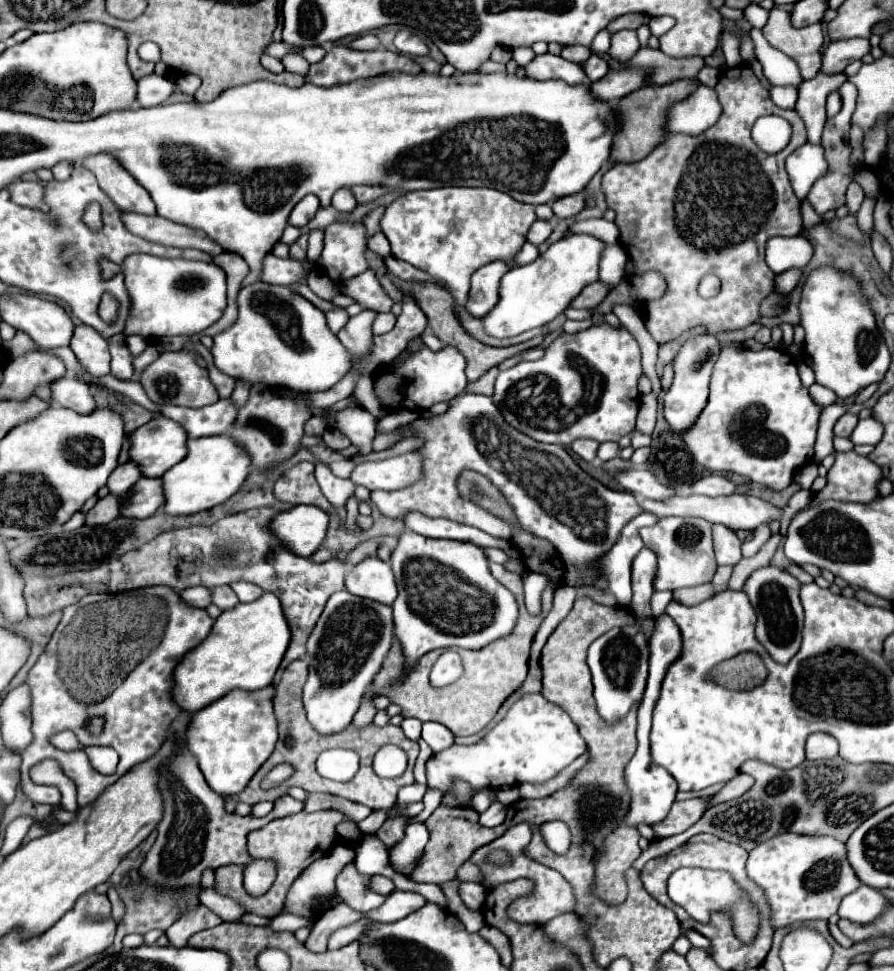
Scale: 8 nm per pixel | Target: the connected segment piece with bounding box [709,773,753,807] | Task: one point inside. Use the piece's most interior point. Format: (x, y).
(743, 783)

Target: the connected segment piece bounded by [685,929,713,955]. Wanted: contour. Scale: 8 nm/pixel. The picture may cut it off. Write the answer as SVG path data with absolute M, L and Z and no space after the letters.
M693 929L685 931L685 935L689 937L689 941L691 941L691 945L693 945L693 947L701 947L701 949L705 949L709 955L713 955L713 947L711 947L711 941L709 941L707 937L703 937L703 935L695 933Z

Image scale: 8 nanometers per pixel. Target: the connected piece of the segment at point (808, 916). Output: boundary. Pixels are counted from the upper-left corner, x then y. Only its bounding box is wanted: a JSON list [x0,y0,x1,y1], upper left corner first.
[747,833,861,927]

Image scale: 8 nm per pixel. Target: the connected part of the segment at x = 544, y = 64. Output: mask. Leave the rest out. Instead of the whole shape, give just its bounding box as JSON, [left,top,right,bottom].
[525,53,585,85]

